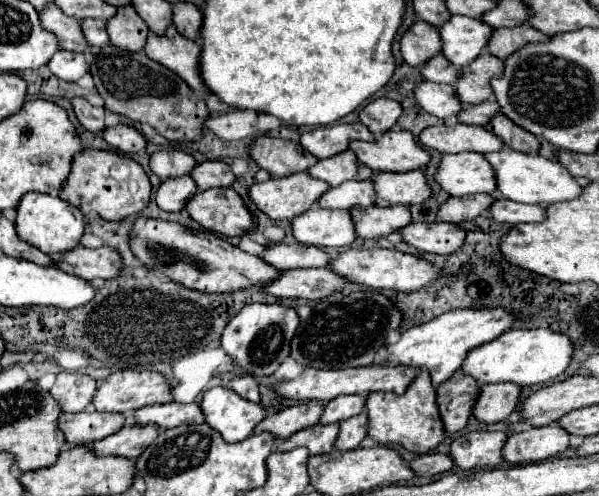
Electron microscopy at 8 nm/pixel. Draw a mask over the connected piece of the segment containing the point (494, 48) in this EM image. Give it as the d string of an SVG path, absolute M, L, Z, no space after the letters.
M528 24L516 26L516 28L498 28L494 30L488 42L488 52L504 60L508 58L508 54L514 54L516 50L524 48L530 42L548 42L548 36L542 34L540 30L534 30Z

